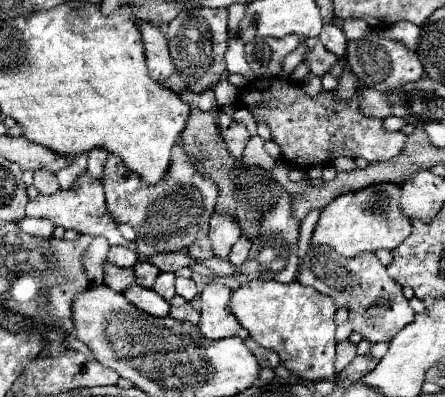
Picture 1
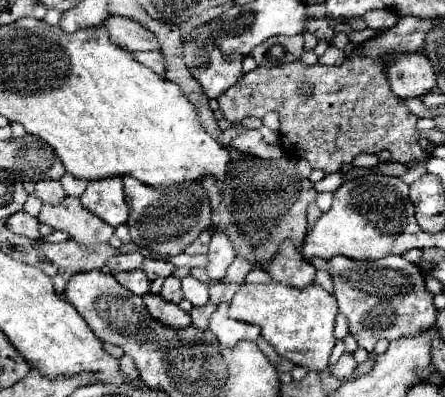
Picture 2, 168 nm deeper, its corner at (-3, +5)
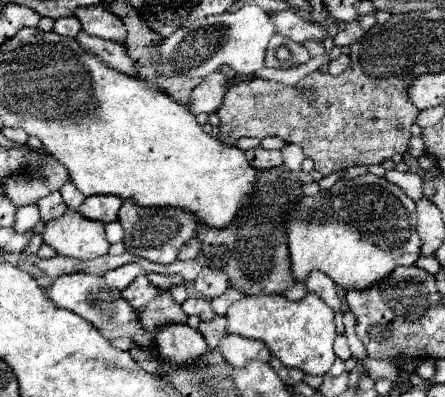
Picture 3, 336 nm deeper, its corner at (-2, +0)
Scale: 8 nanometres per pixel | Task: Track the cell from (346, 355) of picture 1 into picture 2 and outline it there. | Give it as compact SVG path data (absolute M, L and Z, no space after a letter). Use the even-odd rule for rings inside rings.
M344 353L344 355L338 359L338 363L336 363L334 367L330 367L330 373L336 375L338 379L346 379L346 377L354 371L354 367L356 367L354 355L352 355L352 353Z

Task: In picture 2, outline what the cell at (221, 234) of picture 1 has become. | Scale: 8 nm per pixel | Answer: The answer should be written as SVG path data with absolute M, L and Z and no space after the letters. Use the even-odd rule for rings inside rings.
M214 231L212 241L210 241L210 251L208 251L208 279L218 281L226 277L226 269L234 261L236 253L232 247L232 241L228 241L228 235L224 231Z

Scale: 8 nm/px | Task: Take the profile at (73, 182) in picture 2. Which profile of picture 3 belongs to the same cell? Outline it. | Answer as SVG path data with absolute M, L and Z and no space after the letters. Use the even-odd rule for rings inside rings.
M67 182L67 184L61 188L61 196L63 196L65 204L67 204L71 210L77 210L77 208L83 204L83 200L85 200L85 196L75 188L73 182Z

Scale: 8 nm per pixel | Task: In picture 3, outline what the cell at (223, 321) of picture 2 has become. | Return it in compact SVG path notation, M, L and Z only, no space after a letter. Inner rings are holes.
M235 334L223 336L217 350L227 360L227 364L231 364L233 368L245 368L251 360L269 362L271 358L271 352L261 340L249 340L249 338L235 336Z

